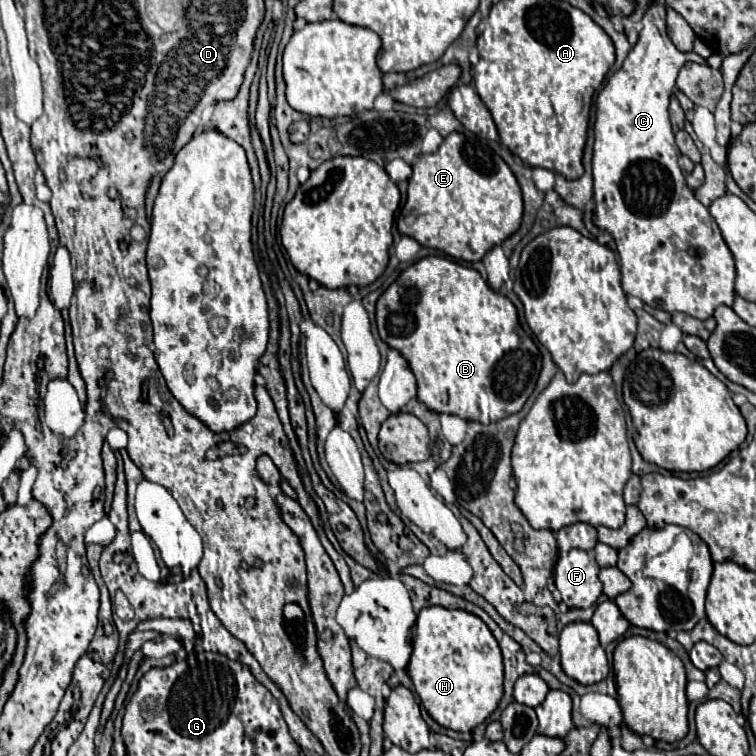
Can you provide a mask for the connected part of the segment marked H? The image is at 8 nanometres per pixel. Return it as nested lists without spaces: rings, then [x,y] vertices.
[[[424,607],[418,613],[408,675],[428,715],[438,725],[460,733],[484,723],[504,695],[504,665],[498,641],[482,619],[460,609]]]

